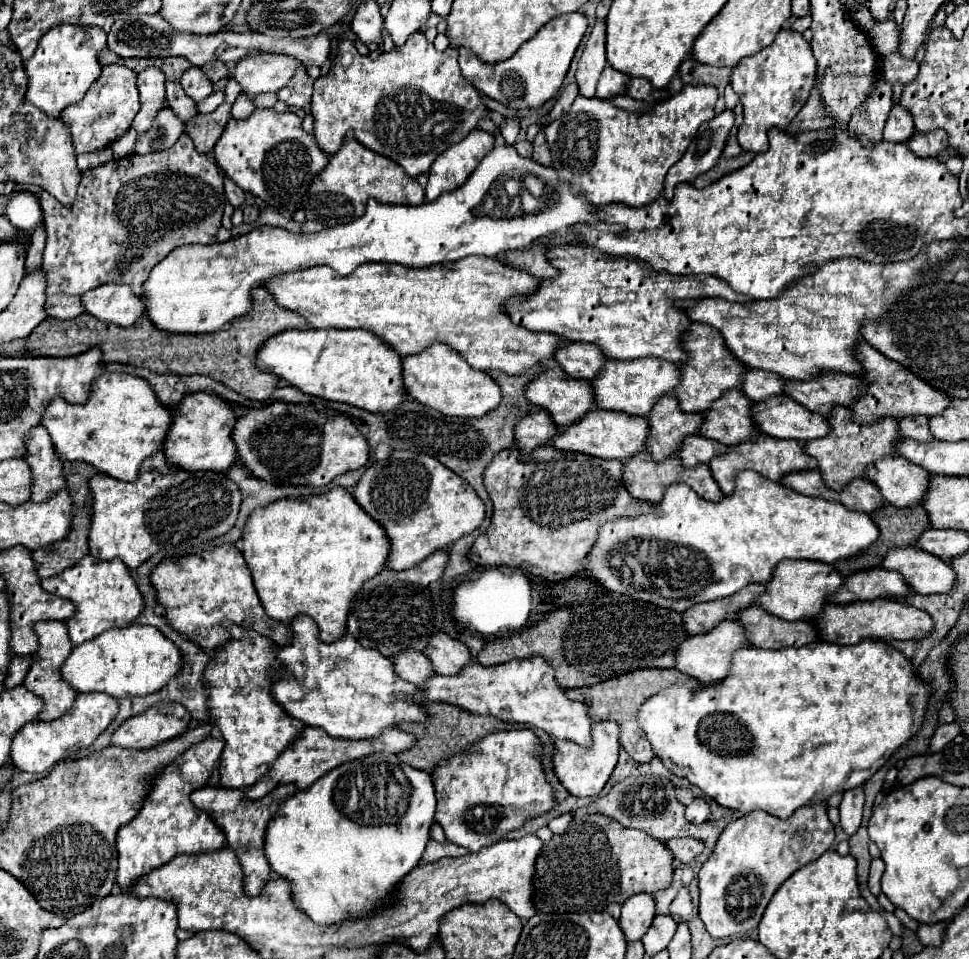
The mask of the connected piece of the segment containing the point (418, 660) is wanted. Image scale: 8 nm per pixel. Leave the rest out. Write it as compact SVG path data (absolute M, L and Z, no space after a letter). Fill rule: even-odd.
M401 651L399 655L391 657L395 673L399 673L401 679L421 687L423 681L427 681L433 673L429 659L421 651Z

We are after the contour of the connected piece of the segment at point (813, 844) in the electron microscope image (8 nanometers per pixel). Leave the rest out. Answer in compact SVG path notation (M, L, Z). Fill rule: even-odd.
M827 803L799 807L791 819L775 819L765 811L751 811L731 821L699 871L699 915L713 937L741 937L757 929L767 903L779 885L797 869L831 849L835 829L827 817Z

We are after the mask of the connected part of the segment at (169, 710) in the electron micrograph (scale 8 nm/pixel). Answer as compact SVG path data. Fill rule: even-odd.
M159 701L147 711L127 719L111 737L113 745L151 749L183 735L191 725L191 715L181 703Z

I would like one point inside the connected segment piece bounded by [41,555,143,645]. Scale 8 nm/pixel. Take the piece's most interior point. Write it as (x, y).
(103, 593)

